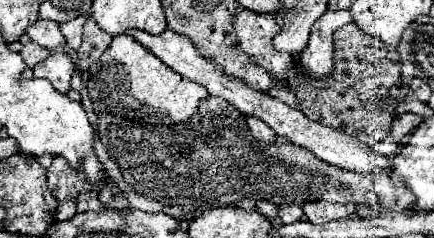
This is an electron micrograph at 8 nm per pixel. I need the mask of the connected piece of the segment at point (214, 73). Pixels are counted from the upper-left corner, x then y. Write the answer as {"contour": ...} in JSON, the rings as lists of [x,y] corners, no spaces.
{"contour":[[[170,27],[158,35],[152,35],[152,33],[146,33],[146,31],[126,31],[126,35],[130,35],[132,39],[136,39],[140,45],[144,45],[150,53],[154,53],[160,61],[164,61],[170,69],[182,73],[184,77],[190,77],[194,79],[196,83],[200,85],[206,85],[208,93],[212,95],[220,95],[224,97],[226,101],[230,101],[234,107],[238,107],[242,113],[246,115],[256,115],[258,119],[262,119],[264,123],[268,123],[276,135],[280,137],[288,137],[292,143],[312,151],[318,159],[330,163],[330,165],[336,165],[336,167],[344,167],[344,169],[350,169],[350,171],[358,171],[358,173],[366,173],[366,171],[376,171],[380,173],[380,169],[386,169],[386,173],[390,173],[390,163],[386,157],[382,155],[376,155],[370,151],[370,147],[358,143],[356,139],[332,129],[332,127],[326,127],[318,121],[312,121],[312,119],[306,119],[306,115],[302,115],[302,111],[298,109],[290,109],[286,103],[282,103],[280,99],[264,93],[264,91],[254,91],[252,87],[248,87],[248,83],[242,83],[242,79],[234,79],[230,75],[226,75],[216,63],[214,59],[202,59],[202,53],[196,51],[194,43],[182,35],[178,35],[176,31],[172,31]]]}

